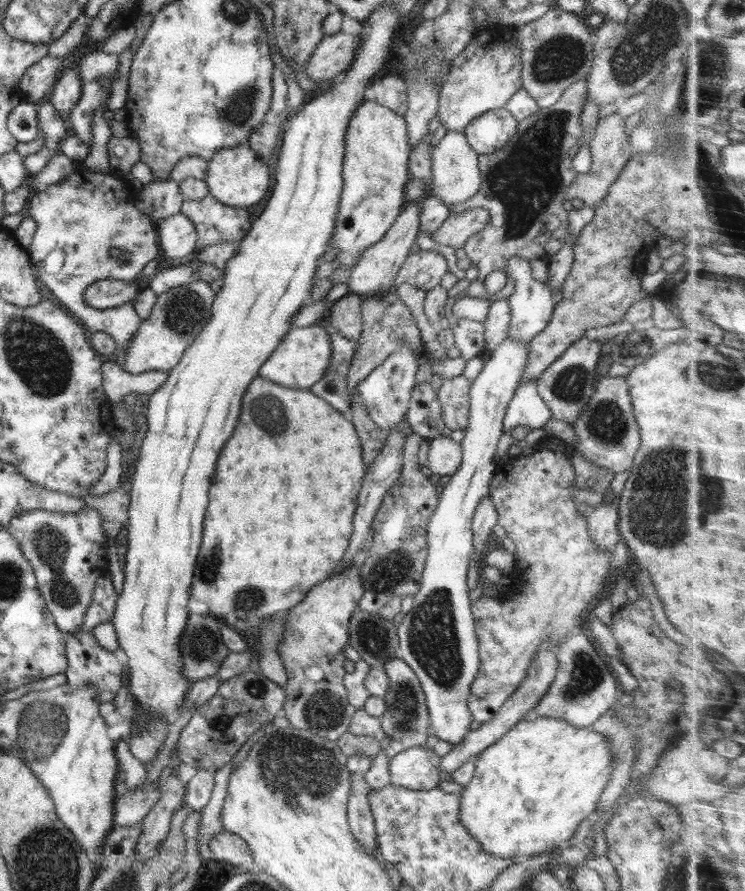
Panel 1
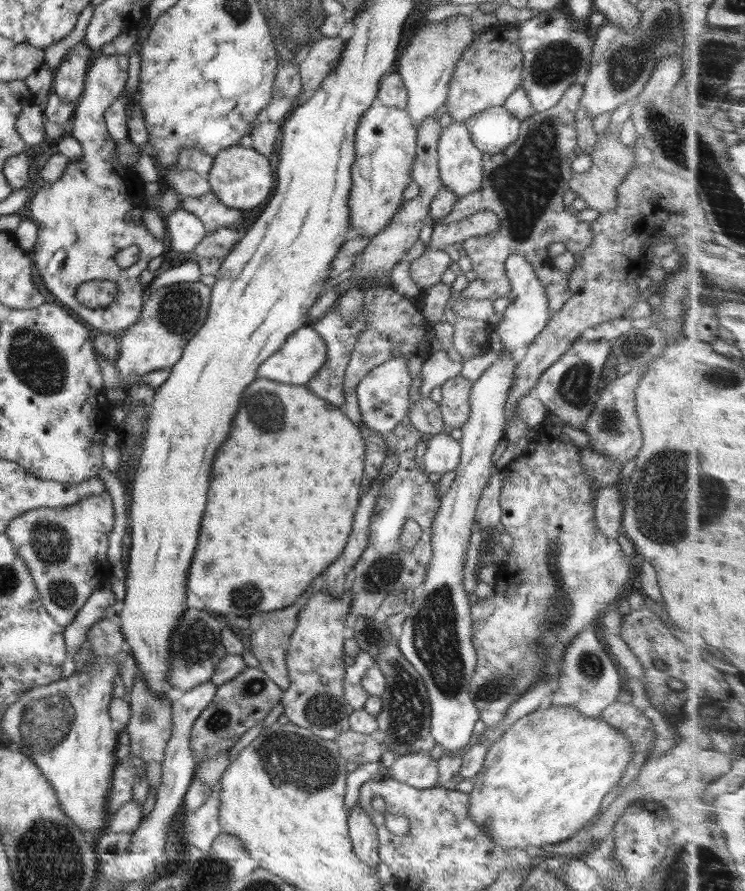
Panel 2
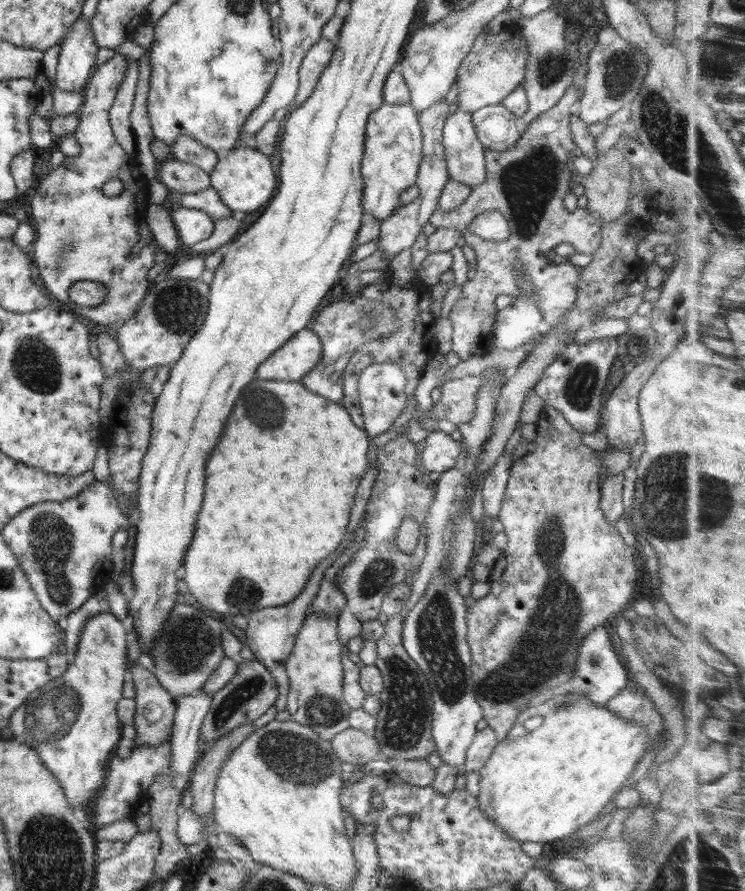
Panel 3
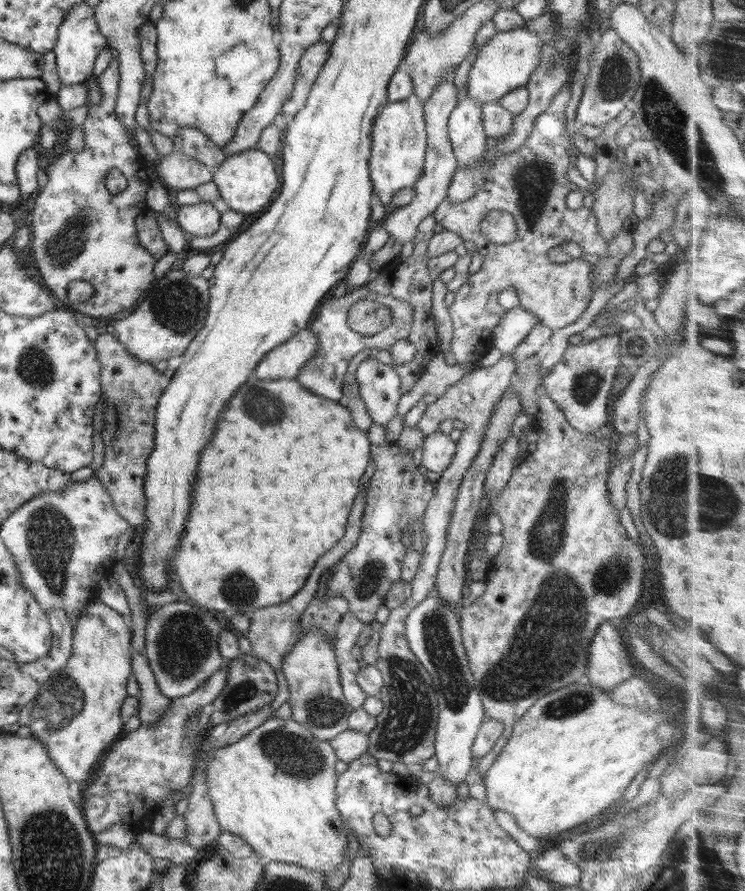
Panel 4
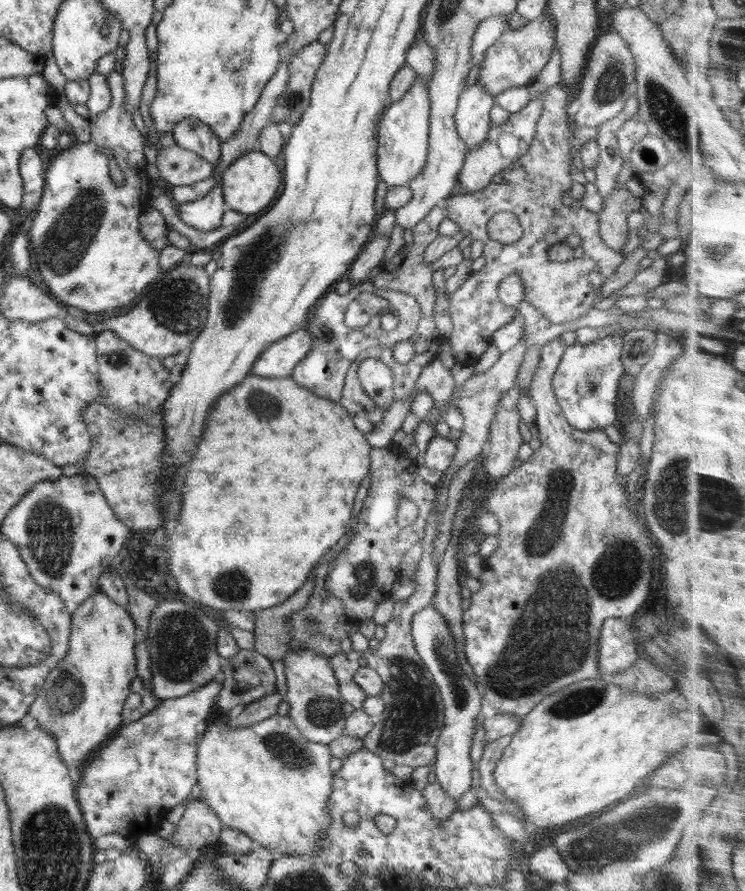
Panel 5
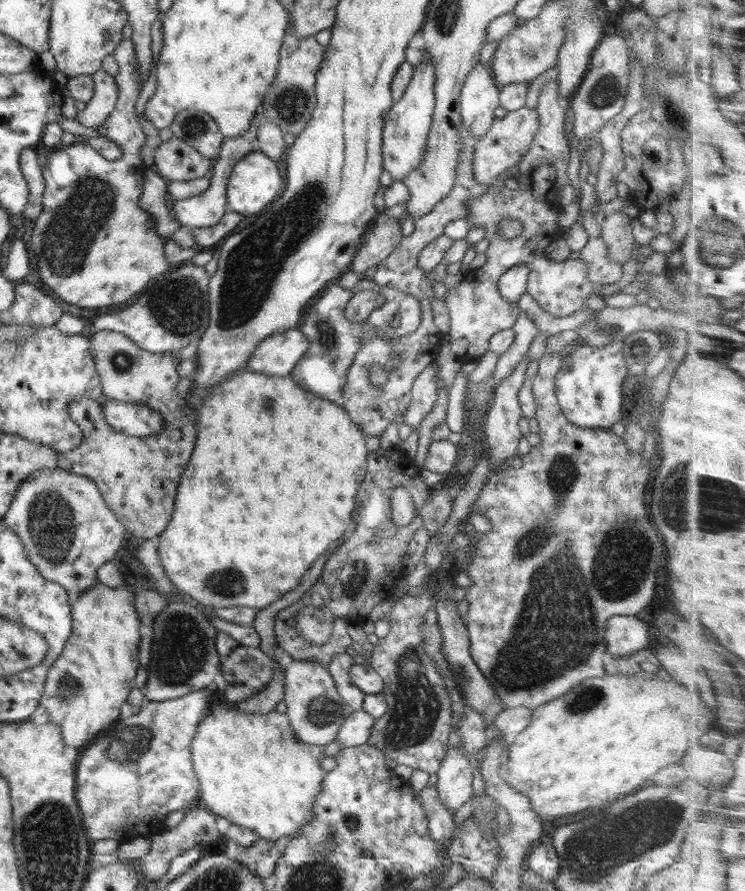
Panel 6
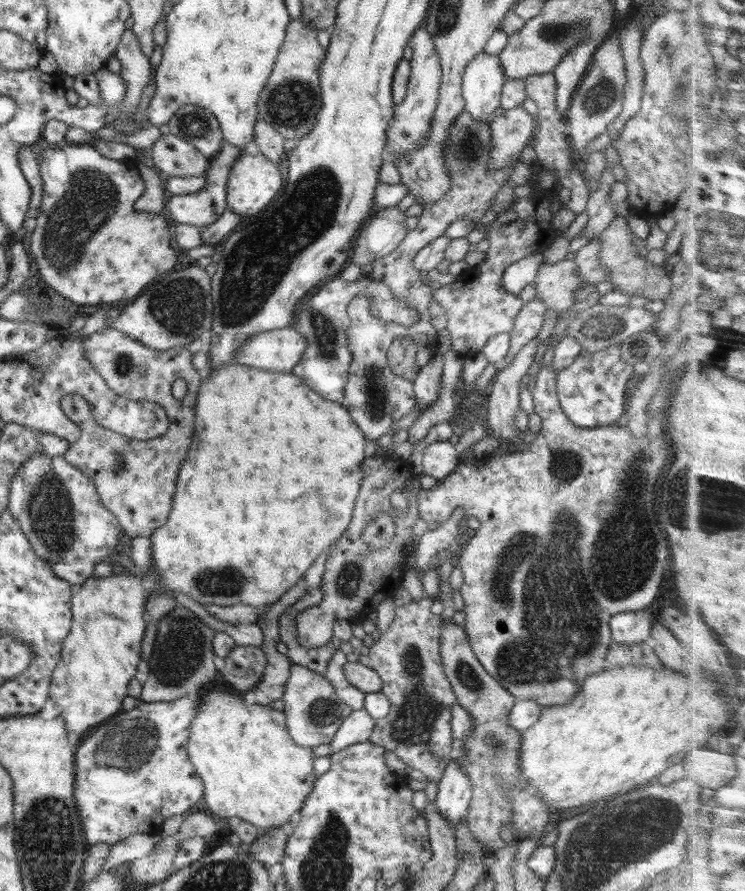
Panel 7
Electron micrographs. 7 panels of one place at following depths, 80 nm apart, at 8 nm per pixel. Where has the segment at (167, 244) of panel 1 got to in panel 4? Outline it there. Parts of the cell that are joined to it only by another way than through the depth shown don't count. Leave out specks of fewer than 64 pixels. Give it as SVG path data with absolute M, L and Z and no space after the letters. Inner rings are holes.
M212 203L180 205L178 223L186 237L208 237L218 231L221 214Z

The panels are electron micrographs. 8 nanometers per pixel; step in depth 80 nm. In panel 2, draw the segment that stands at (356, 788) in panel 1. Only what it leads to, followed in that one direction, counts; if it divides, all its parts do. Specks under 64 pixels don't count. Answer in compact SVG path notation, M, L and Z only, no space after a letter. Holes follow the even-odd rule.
M356 802L351 813L347 816L349 837L352 841L354 854L362 862L368 863L378 873L378 864L381 861L378 847L377 828L374 826L368 813Z

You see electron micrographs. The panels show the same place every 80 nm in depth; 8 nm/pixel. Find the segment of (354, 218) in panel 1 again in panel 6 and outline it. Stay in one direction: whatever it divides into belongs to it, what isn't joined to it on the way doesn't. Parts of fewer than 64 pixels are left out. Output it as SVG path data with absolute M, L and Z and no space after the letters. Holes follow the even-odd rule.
M425 50L427 58L415 66L412 80L406 87L405 93L398 101L394 101L392 108L386 113L383 126L383 143L381 153L383 169L390 171L394 181L402 181L408 173L416 171L422 163L427 149L427 140L431 129L431 118L435 107L435 72L433 60Z

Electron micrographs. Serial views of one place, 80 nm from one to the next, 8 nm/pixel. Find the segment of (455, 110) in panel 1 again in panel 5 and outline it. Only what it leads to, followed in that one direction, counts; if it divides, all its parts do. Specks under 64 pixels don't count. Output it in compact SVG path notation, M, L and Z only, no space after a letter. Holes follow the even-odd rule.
M546 12L516 30L506 29L485 52L477 81L492 96L516 86L530 85L546 66L556 45L556 19Z

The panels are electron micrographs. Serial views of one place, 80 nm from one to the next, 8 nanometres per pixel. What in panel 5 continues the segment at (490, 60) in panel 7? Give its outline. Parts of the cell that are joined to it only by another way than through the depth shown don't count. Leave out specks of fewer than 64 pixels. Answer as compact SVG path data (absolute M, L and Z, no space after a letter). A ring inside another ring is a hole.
M479 81L462 91L454 118L458 136L468 149L478 146L488 136L492 127L490 110L496 104L495 97Z

